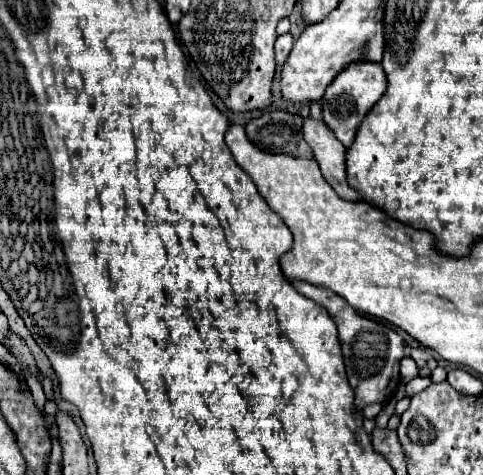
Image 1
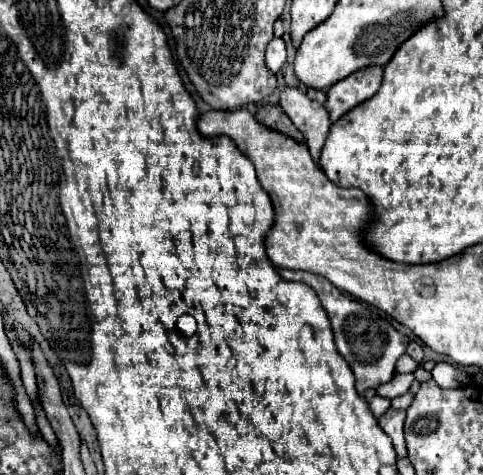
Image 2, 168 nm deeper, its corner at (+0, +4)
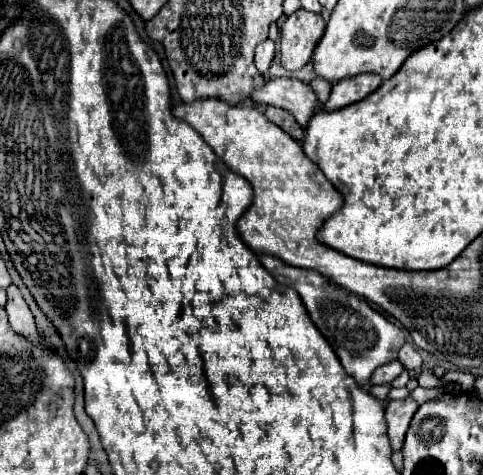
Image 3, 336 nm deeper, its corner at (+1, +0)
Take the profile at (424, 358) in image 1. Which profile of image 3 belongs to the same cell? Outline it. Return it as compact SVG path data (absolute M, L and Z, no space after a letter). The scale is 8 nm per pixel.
M404 344L398 352L398 360L404 364L406 370L420 370L422 368L422 358L418 350L412 344Z

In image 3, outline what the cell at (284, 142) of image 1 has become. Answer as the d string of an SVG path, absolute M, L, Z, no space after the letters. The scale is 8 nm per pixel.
M268 106L268 108L266 108L266 118L268 118L270 122L274 122L276 126L280 126L280 128L282 128L286 134L290 134L294 140L298 140L298 142L304 140L304 130L296 124L296 120L292 118L290 112L284 112L284 110L280 110L280 108Z

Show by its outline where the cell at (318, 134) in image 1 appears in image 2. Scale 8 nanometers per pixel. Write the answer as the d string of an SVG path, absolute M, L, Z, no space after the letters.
M287 86L279 96L279 106L287 112L287 116L293 120L293 124L303 132L305 142L311 150L313 160L319 160L319 152L323 148L323 142L327 138L331 120L323 104L307 98L305 92L299 88Z

